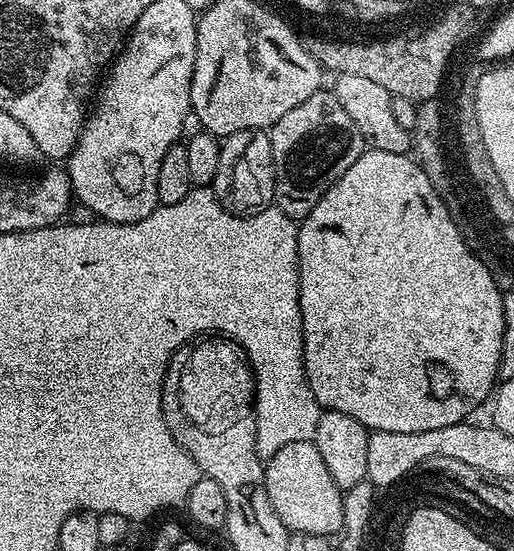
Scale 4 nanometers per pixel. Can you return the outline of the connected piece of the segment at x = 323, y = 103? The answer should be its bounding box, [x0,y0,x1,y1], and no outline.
[268,91,367,219]

